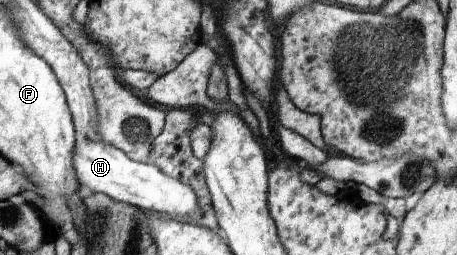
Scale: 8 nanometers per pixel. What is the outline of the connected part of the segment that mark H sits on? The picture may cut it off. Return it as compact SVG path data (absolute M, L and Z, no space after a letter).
M89 137L77 139L72 152L72 165L78 190L87 188L93 193L105 193L116 201L123 201L142 209L181 215L187 217L188 222L195 224L198 224L203 215L197 195L189 185L167 176L155 165L131 160L122 150L103 140L96 141Z

